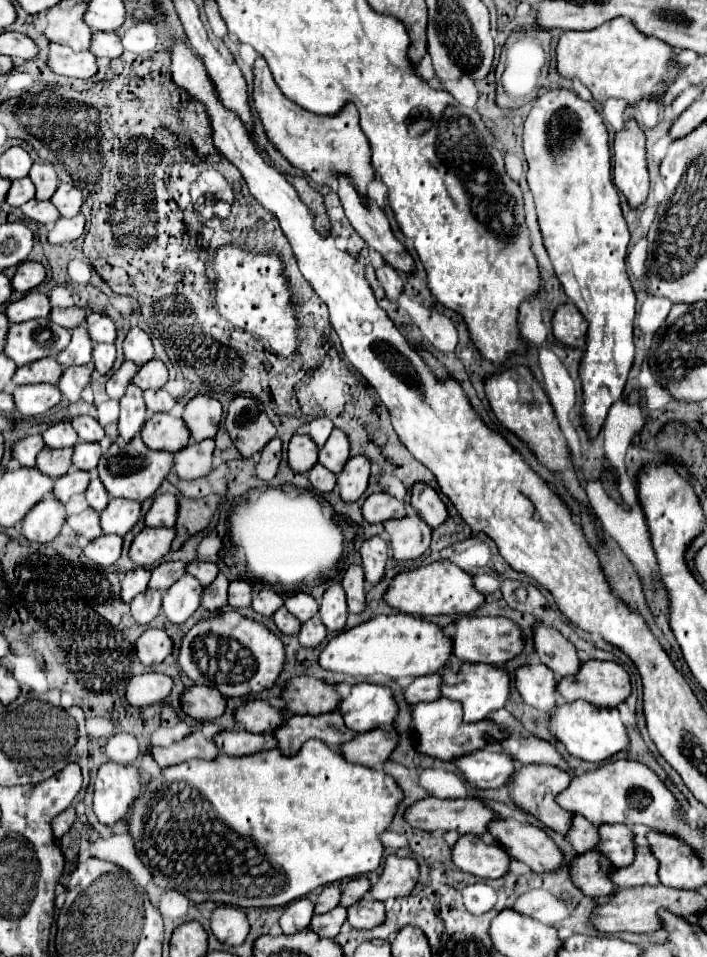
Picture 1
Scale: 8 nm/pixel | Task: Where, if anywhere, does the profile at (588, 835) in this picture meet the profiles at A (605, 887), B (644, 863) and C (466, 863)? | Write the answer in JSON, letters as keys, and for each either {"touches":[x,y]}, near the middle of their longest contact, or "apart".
{"A":{"touches":[587,851]},"B":"apart","C":"apart"}

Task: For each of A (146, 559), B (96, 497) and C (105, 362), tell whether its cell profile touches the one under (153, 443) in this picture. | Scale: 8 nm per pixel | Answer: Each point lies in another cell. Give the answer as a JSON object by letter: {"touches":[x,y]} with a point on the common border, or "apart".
{"A":"apart","B":"apart","C":"apart"}

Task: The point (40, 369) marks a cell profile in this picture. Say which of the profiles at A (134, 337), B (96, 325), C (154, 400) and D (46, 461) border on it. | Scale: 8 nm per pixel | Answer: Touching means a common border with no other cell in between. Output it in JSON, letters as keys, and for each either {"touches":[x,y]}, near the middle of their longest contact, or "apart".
{"A":"apart","B":"apart","C":"apart","D":"apart"}

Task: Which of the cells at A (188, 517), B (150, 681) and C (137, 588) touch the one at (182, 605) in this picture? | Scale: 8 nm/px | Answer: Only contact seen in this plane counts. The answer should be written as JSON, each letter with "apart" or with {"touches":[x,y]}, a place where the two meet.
{"A":"apart","B":"apart","C":"apart"}

